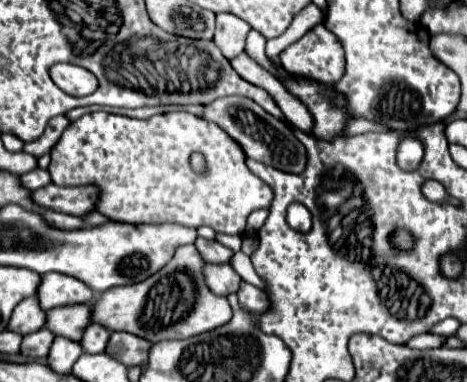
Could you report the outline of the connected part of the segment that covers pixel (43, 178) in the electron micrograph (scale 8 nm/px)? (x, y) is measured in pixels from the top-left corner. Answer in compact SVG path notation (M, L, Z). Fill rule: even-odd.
M33 169L31 173L21 175L19 181L21 181L21 185L23 185L25 189L35 191L35 189L39 189L39 187L49 185L49 183L51 183L51 177L49 177L49 173L47 173L45 169Z

